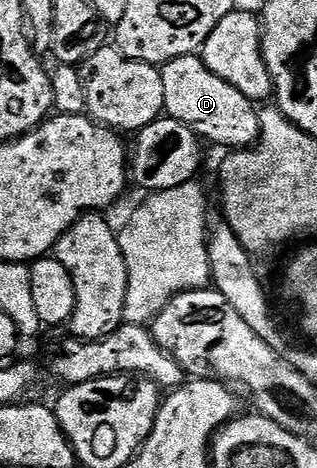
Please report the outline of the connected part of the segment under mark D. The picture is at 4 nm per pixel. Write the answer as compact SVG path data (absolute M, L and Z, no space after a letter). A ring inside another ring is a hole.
M201 56L177 57L161 66L164 83L164 113L186 124L192 132L207 141L227 145L237 151L253 146L260 137L259 110L255 102L247 99L240 90L216 75L202 61Z

